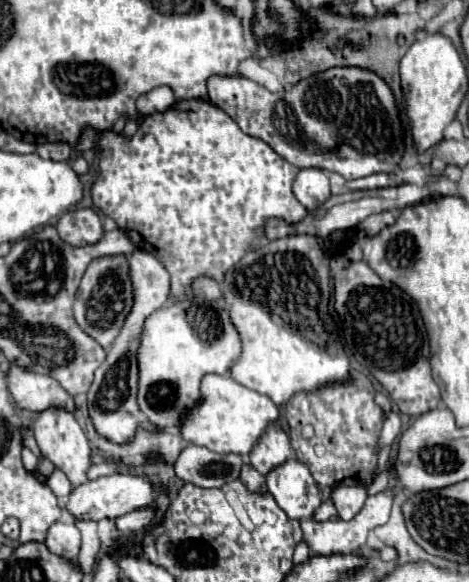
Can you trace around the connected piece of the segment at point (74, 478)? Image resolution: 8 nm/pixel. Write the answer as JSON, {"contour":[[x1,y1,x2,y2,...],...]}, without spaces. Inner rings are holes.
{"contour":[[49,408,41,414,37,414,33,430,35,430,35,440,37,440,37,446,43,454,43,458,51,460,55,470,61,470,69,478,73,488,89,480,87,472,93,464,91,462,91,446,89,446,89,442,85,438,85,432,81,430,81,426,77,424,73,414,69,414,61,408]]}

